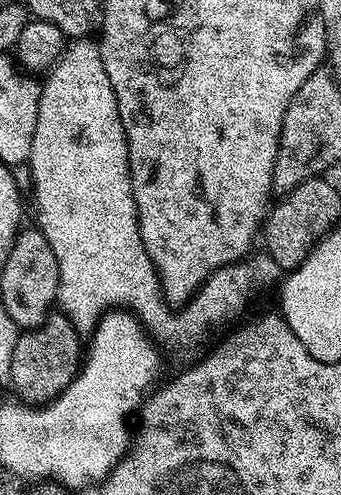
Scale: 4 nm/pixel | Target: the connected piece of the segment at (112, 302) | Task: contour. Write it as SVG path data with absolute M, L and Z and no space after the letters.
M91 39L72 40L46 77L47 82L44 80L39 90L37 131L33 131L29 168L35 180L35 205L39 208L37 227L45 239L49 239L53 255L57 255L57 305L80 334L90 334L104 313L120 308L134 313L139 318L139 324L160 346L172 345L175 349L187 349L197 344L210 329L233 320L246 307L247 296L262 281L274 286L280 280L281 270L277 263L273 263L267 252L259 251L259 254L256 252L244 260L229 263L223 269L214 269L195 296L186 305L173 311L172 306L163 299L159 275L141 239L137 203L133 199L125 127L117 111L117 99L113 95L109 75L105 75L105 63L101 63L98 44Z

